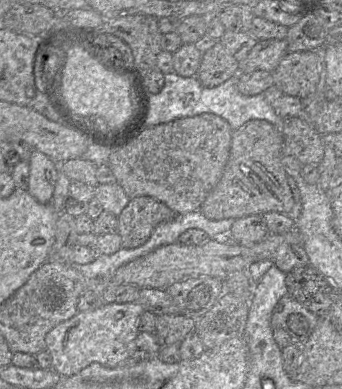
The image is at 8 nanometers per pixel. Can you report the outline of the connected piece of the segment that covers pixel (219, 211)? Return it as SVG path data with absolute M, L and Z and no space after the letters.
M252 119L231 136L230 153L222 176L200 207L210 220L239 219L278 212L294 215L300 209L287 182L283 164L284 139L279 127L263 119Z

